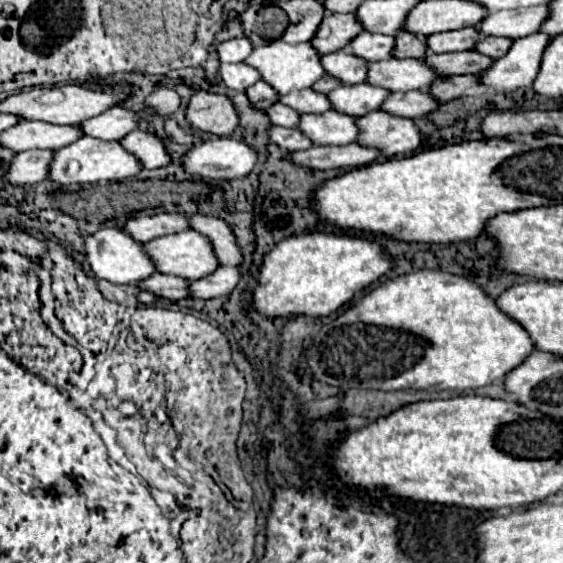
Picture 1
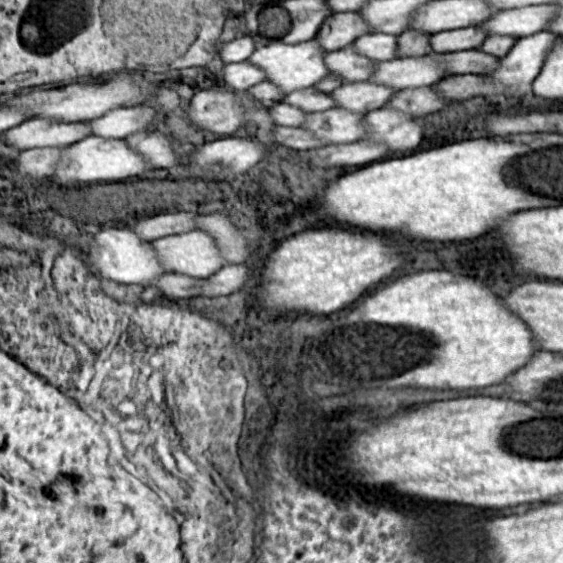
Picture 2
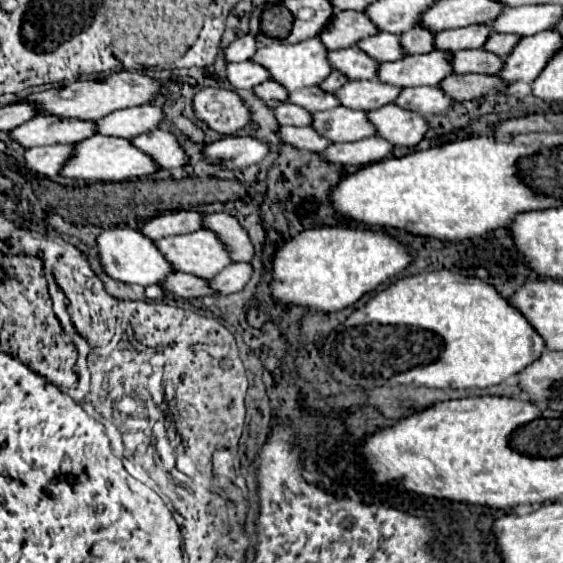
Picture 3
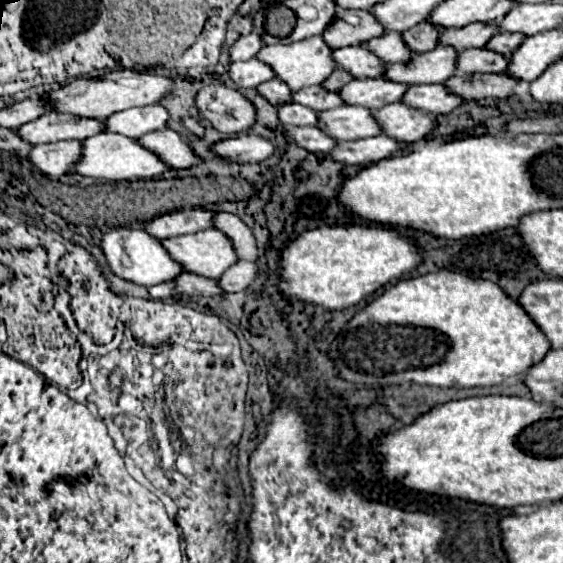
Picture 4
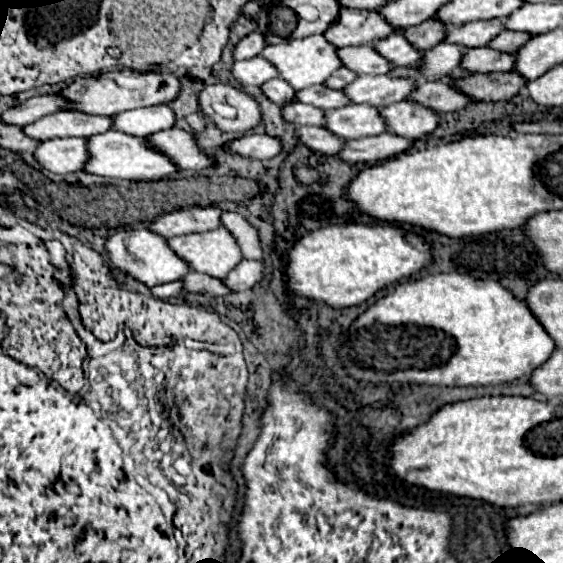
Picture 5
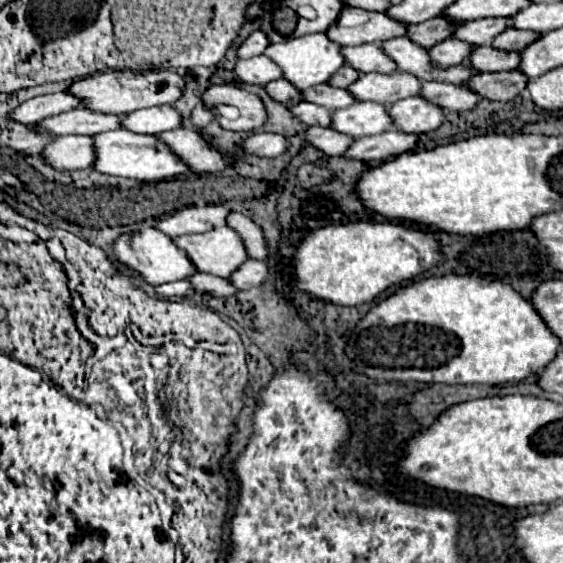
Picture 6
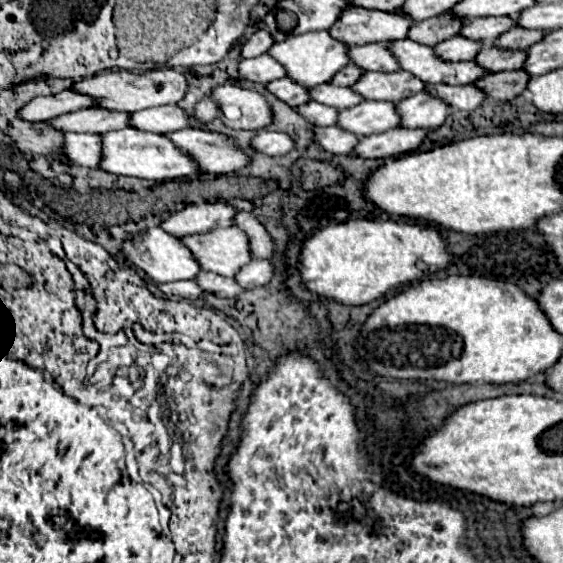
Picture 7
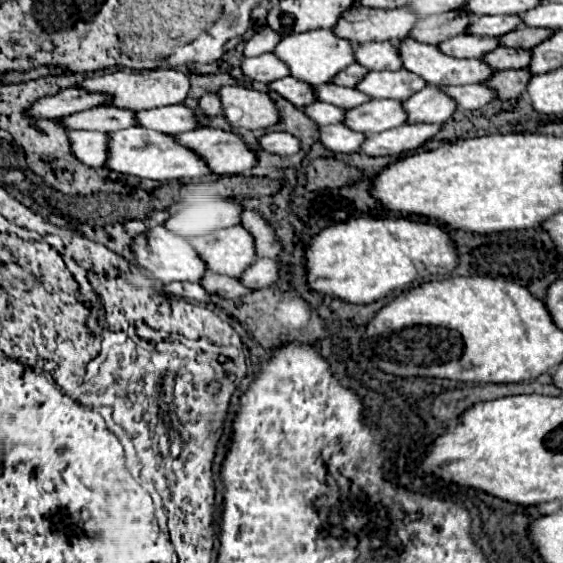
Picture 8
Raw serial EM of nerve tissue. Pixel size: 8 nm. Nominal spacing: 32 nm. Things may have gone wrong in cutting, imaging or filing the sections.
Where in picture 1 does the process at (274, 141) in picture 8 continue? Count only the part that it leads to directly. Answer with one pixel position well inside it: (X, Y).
(221, 159)

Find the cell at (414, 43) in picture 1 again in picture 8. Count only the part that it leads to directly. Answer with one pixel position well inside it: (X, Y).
(436, 30)

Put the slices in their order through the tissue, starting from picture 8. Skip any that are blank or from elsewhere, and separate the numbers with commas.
8, 7, 6, 5, 4, 3, 2, 1

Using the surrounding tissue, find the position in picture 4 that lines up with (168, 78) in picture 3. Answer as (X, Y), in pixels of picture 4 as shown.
(168, 78)

